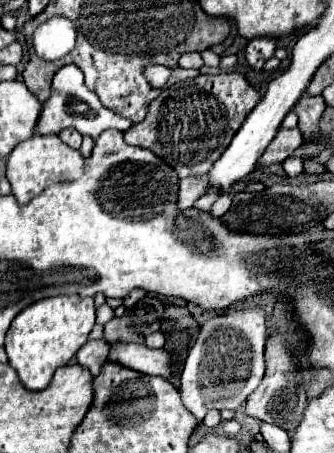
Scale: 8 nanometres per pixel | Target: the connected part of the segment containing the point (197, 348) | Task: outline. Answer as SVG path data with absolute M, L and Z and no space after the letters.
M262 305L248 309L230 309L224 315L210 315L198 329L198 339L188 353L180 375L180 393L184 407L202 421L210 409L238 409L264 377L266 347L266 311Z

